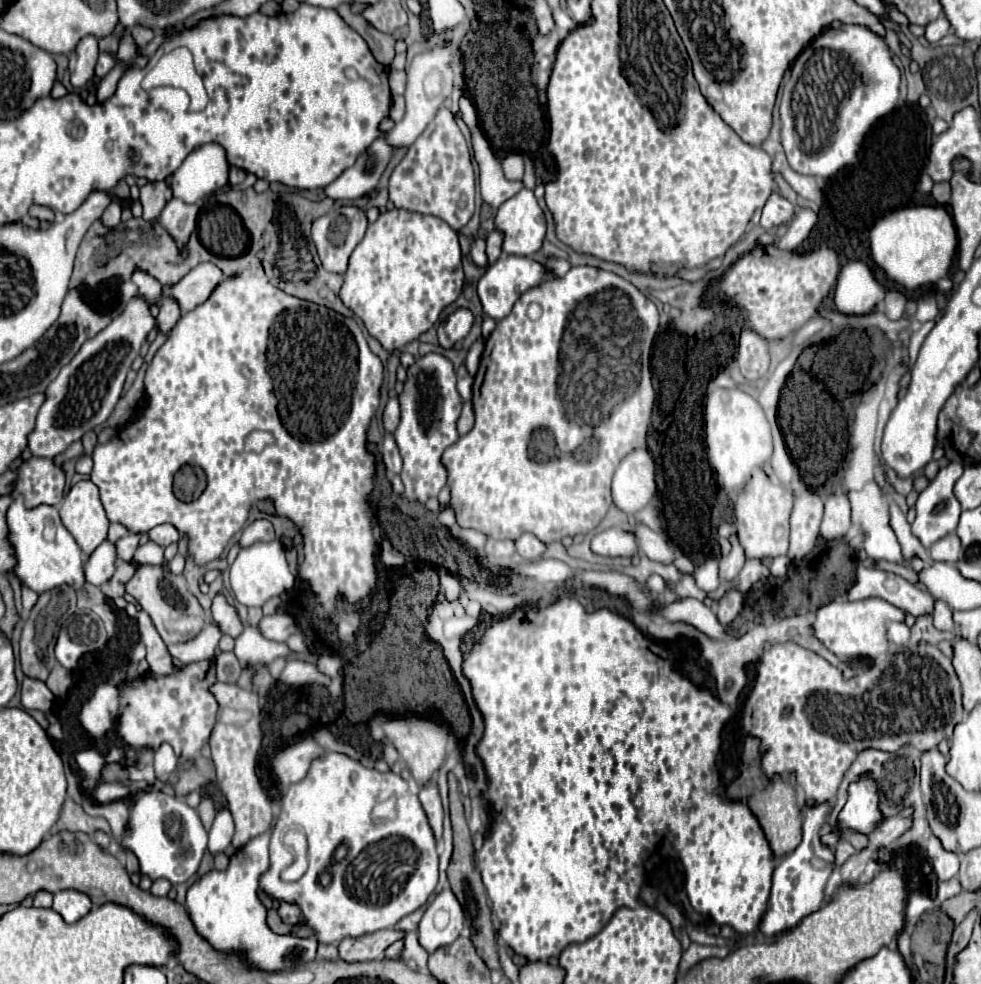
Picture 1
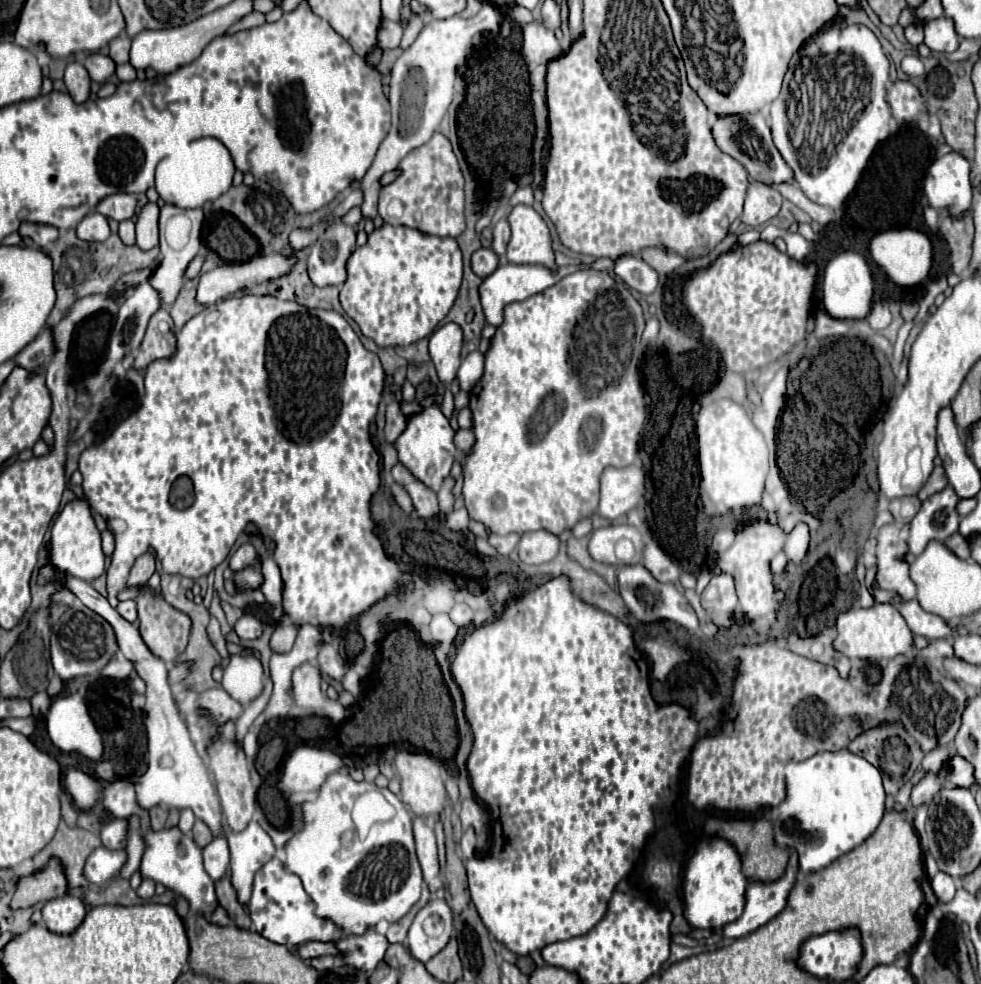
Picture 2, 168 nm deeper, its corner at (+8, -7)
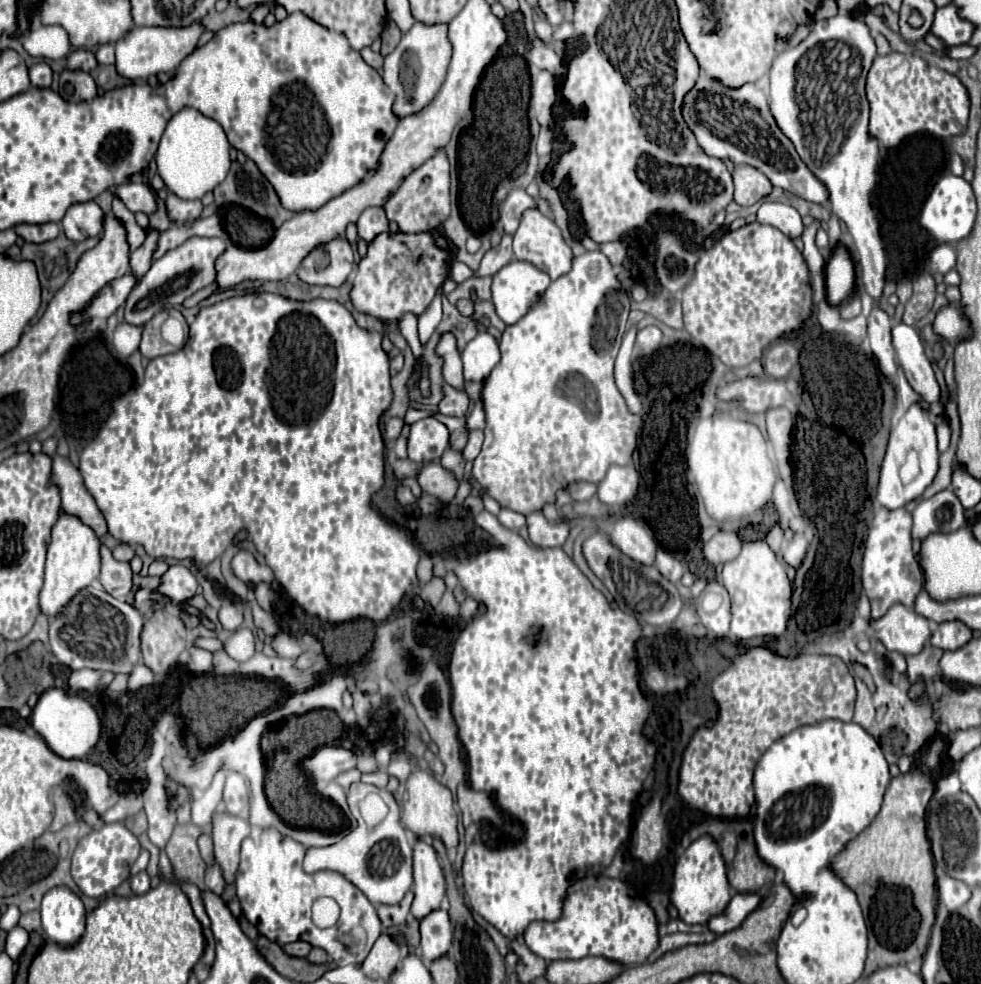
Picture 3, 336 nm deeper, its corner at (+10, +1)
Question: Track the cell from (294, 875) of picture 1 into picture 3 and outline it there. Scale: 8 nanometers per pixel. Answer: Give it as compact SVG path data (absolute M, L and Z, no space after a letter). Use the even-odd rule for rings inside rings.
M275 827L263 829L259 839L253 839L251 835L245 837L235 881L243 915L263 937L277 945L307 941L313 947L325 949L335 965L359 965L373 947L373 941L381 935L381 921L375 905L337 871L305 873L305 853L305 845L281 835ZM319 897L333 897L341 907L341 917L331 929L319 929L311 921L311 905Z

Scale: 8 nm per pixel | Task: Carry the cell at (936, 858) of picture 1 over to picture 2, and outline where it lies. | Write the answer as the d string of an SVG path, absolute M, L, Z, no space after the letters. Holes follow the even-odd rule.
M937 871L937 873L935 873L935 877L931 879L931 887L933 887L935 897L937 897L939 901L951 901L953 895L955 895L955 889L957 889L955 879L953 879L951 875L943 873L943 871Z

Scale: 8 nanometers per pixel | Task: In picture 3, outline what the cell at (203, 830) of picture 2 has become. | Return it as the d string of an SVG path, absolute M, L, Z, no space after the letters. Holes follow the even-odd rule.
M201 835L199 837L199 849L201 849L203 861L211 867L215 863L215 857L213 857L213 841L211 841L209 835Z

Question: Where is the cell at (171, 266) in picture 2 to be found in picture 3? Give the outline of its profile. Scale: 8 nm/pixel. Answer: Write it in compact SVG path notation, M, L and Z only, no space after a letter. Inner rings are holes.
M169 193L167 195L167 211L171 215L173 221L177 221L179 225L185 225L185 223L193 223L199 213L203 211L203 203L199 199L195 201L187 201L187 199L181 199L177 197L175 193Z

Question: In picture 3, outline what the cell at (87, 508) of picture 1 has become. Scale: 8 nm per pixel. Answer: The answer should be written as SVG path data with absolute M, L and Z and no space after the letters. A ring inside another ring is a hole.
M63 513L57 523L53 525L51 543L47 551L47 565L45 565L45 585L41 589L41 611L55 619L67 603L85 587L89 587L99 577L99 539L87 525L81 525L77 517L69 517Z

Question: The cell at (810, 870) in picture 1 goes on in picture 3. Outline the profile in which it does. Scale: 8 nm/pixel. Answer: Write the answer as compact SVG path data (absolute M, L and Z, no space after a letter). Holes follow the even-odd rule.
M735 893L729 905L725 907L725 911L719 915L713 915L707 927L717 935L733 931L737 925L743 923L743 919L749 913L753 913L753 909L757 909L757 905L759 905L759 897L755 893Z

